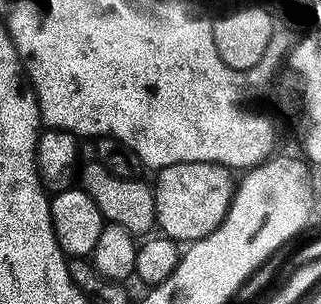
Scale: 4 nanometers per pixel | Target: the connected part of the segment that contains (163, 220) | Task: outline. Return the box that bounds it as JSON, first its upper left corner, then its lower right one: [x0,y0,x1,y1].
[152,160,235,244]

